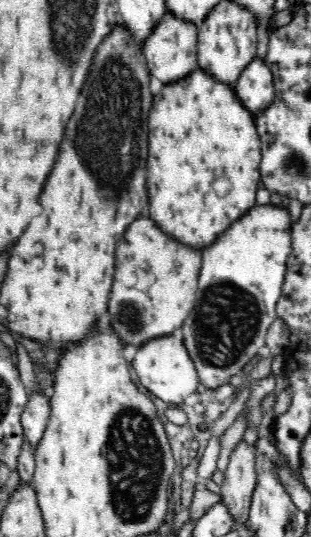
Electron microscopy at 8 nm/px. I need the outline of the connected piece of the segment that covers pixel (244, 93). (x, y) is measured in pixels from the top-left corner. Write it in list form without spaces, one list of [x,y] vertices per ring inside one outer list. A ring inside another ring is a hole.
[[[259,58],[245,68],[235,84],[236,97],[239,96],[241,104],[256,122],[274,104],[275,91],[271,71]]]

